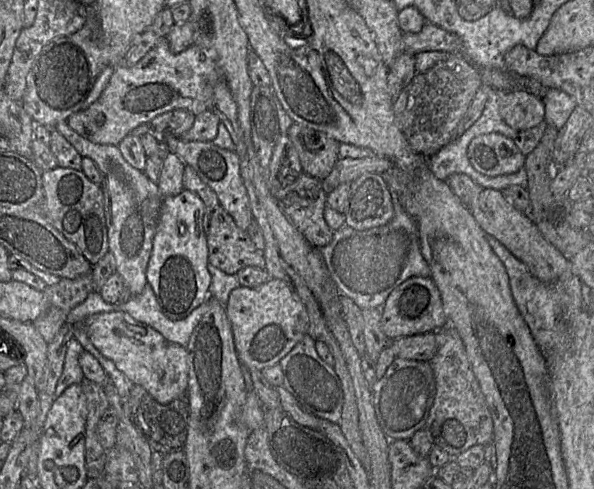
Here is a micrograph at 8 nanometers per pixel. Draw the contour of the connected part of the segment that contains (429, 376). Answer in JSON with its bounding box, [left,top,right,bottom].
[371,358,436,441]

